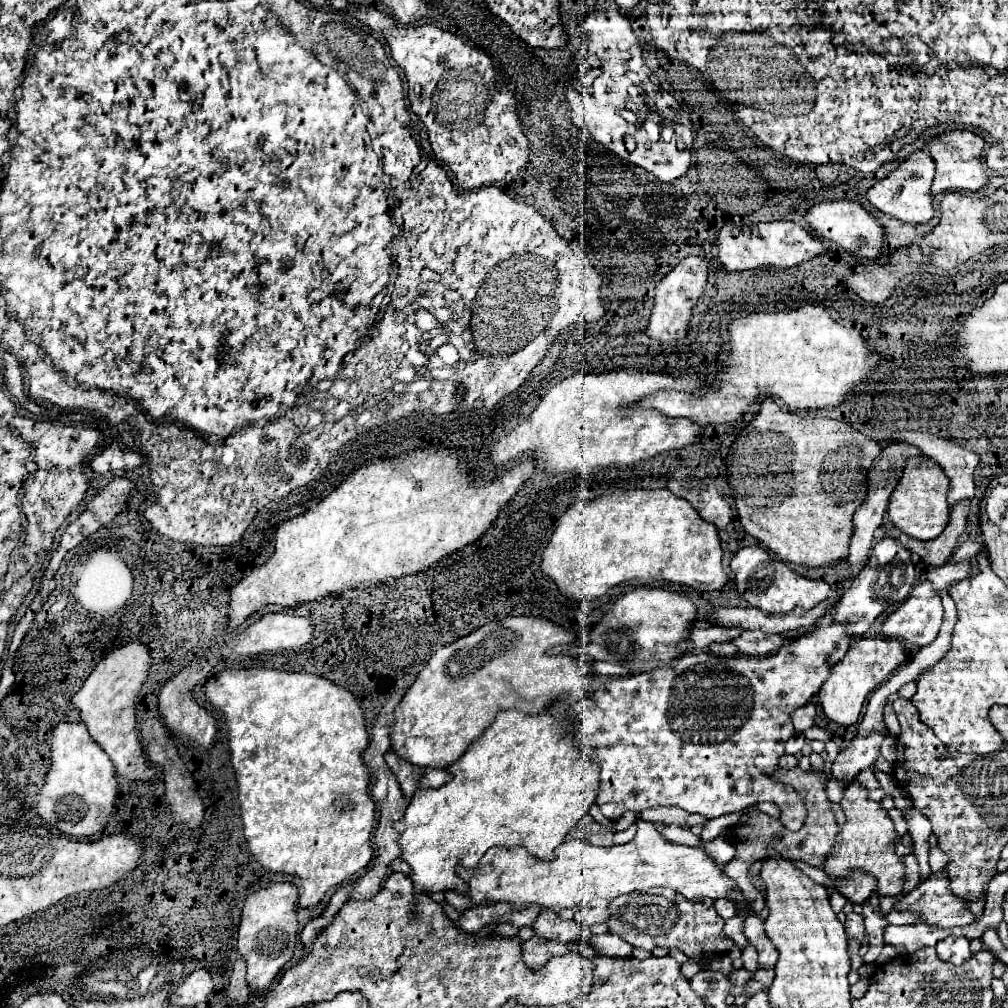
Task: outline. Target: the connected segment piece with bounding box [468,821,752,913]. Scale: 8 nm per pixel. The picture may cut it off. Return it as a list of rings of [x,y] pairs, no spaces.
[[[640,821],[632,841],[612,847],[596,847],[586,839],[572,839],[562,843],[552,861],[542,861],[528,855],[524,847],[492,847],[480,859],[474,875],[468,879],[468,895],[476,905],[492,901],[508,901],[516,909],[538,903],[546,909],[566,909],[582,905],[592,899],[616,899],[632,891],[650,891],[654,887],[670,887],[686,899],[710,897],[728,899],[738,913],[750,911],[750,901],[740,887],[724,873],[724,865],[716,865],[714,857],[702,847],[684,847],[666,841],[654,825]]]

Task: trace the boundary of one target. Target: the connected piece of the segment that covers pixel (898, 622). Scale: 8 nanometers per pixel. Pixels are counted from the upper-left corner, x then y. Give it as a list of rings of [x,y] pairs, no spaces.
[[[920,581],[914,587],[914,595],[900,603],[898,611],[894,611],[884,621],[882,633],[890,639],[900,639],[904,643],[924,647],[936,639],[942,615],[944,609],[940,593],[932,587],[930,581]]]

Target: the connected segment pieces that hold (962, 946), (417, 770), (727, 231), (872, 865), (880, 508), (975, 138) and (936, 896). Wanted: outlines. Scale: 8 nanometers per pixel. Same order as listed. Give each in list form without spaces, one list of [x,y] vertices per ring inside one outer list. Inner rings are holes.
[[[946,937],[946,939],[938,941],[936,951],[938,951],[938,957],[942,961],[962,965],[970,957],[968,945],[970,945],[970,941],[966,937]]]
[[[394,751],[386,753],[386,763],[396,775],[402,791],[406,797],[412,797],[416,789],[428,789],[428,787],[440,787],[452,779],[452,773],[446,769],[430,769],[430,767],[416,767],[408,763],[406,759],[398,757]]]
[[[770,221],[770,223],[752,223],[752,225],[734,225],[728,223],[718,233],[718,259],[728,271],[746,271],[756,267],[794,267],[814,257],[828,253],[828,247],[810,235],[804,227],[792,221]]]
[[[860,783],[849,784],[842,796],[840,807],[846,817],[844,827],[836,835],[832,853],[824,863],[828,875],[848,875],[856,867],[872,871],[878,879],[878,895],[900,895],[906,879],[906,869],[902,859],[896,855],[896,831],[886,809],[876,801],[870,801],[867,791]]]
[[[894,441],[894,443],[888,443],[886,447],[882,447],[882,451],[878,453],[878,457],[874,459],[870,471],[868,471],[868,495],[866,495],[866,503],[856,511],[854,515],[854,535],[850,539],[850,557],[848,561],[862,561],[870,547],[872,547],[872,539],[874,539],[874,531],[882,525],[882,517],[886,513],[886,507],[888,507],[888,499],[894,491],[894,487],[898,485],[900,477],[902,477],[902,471],[906,467],[906,459],[908,457],[916,457],[920,455],[920,449],[914,447],[914,445],[908,445],[904,441]]]
[[[952,131],[948,135],[940,135],[934,141],[926,145],[926,151],[936,161],[936,177],[932,185],[932,193],[946,193],[946,191],[980,191],[984,185],[988,185],[988,179],[992,173],[982,163],[982,151],[984,151],[984,139],[972,131]]]
[[[944,869],[932,873],[924,883],[906,893],[894,905],[894,909],[916,911],[922,915],[924,923],[940,929],[970,925],[974,921],[974,913],[968,909],[968,901],[956,897],[950,891],[950,879]]]

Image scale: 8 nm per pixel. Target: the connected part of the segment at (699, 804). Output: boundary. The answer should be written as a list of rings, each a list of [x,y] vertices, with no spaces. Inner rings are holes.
[[[830,623],[822,629],[802,635],[790,643],[784,643],[784,647],[780,647],[780,651],[770,657],[730,657],[730,659],[726,659],[726,657],[718,657],[712,653],[688,653],[688,655],[682,655],[682,659],[678,661],[678,665],[674,669],[662,667],[662,669],[654,669],[650,673],[630,675],[630,677],[622,677],[622,679],[608,677],[592,693],[592,699],[596,705],[592,709],[584,709],[580,713],[580,717],[575,718],[574,723],[576,737],[580,739],[578,749],[582,751],[582,755],[586,759],[592,759],[600,765],[600,785],[598,785],[596,803],[598,803],[600,811],[604,813],[604,817],[610,821],[618,821],[618,819],[622,819],[622,815],[626,811],[640,813],[650,807],[680,807],[688,813],[702,813],[708,819],[716,819],[716,817],[722,817],[722,815],[728,815],[734,811],[742,811],[742,809],[746,809],[754,803],[760,803],[760,801],[772,801],[780,807],[780,811],[786,809],[786,821],[782,821],[782,823],[786,823],[790,831],[798,831],[806,821],[806,805],[792,787],[788,789],[784,783],[776,781],[772,777],[772,773],[778,769],[778,761],[784,755],[786,741],[794,735],[794,727],[792,727],[792,719],[790,719],[792,711],[806,705],[818,693],[824,679],[828,679],[832,665],[836,665],[846,655],[848,647],[850,647],[850,643],[848,643],[848,637],[844,635],[844,627],[840,627],[840,623]]]

